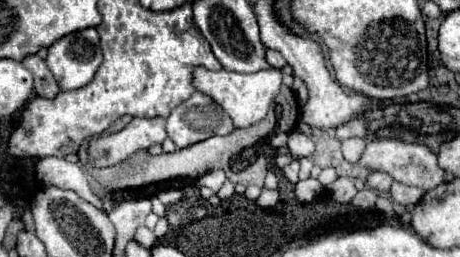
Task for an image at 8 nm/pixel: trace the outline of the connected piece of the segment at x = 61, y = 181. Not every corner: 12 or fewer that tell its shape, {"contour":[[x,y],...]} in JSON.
{"contour":[[43,158],[35,174],[45,186],[77,192],[101,208],[85,172],[63,158]]}

